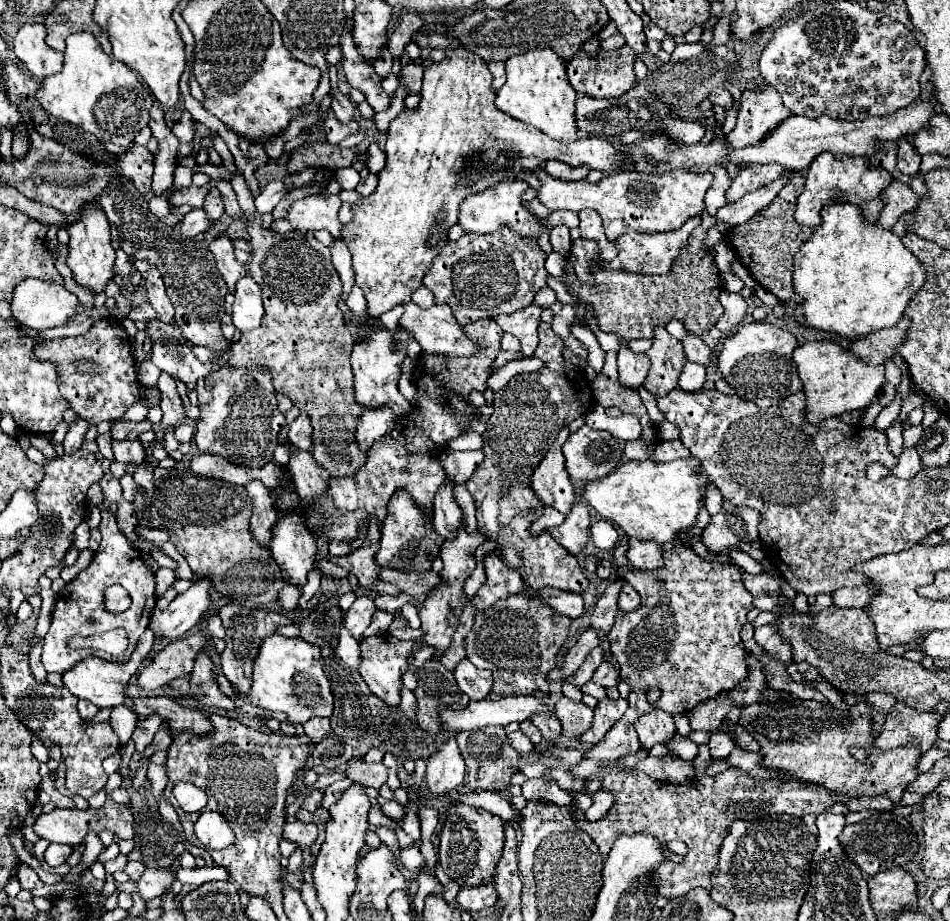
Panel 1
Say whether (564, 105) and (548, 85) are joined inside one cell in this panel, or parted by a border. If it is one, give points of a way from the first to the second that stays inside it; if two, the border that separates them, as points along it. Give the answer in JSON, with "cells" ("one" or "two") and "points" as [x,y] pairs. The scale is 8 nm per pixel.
{"cells":"one","points":[[563,105]]}

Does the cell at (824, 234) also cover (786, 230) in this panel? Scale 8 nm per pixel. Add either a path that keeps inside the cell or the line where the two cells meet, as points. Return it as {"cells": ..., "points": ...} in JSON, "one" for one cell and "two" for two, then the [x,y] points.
{"cells":"two","points":[[796,306],[803,303],[803,298],[794,288],[792,278],[794,256],[800,251],[802,244],[812,235],[813,229]]}

